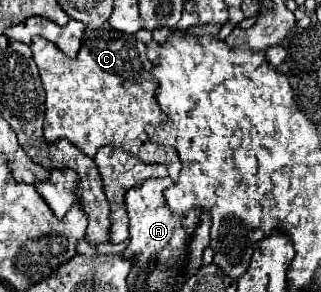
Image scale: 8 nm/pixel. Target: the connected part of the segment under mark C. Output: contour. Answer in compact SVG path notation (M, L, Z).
M103 24L101 28L85 28L75 58L65 56L55 44L41 36L33 36L31 50L47 94L43 122L45 140L67 138L91 158L101 146L123 148L145 164L165 164L169 176L177 180L181 170L177 150L151 144L145 132L147 124L163 122L165 114L155 100L157 78L153 76L153 64L147 58L143 42Z

